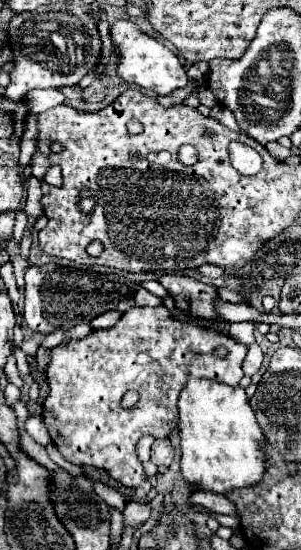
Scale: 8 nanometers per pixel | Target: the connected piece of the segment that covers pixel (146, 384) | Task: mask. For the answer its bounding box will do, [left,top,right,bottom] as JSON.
[43,307,247,487]

